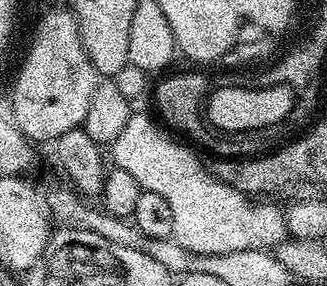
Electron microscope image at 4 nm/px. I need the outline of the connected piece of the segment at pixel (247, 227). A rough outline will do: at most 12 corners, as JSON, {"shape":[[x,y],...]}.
{"shape":[[132,113],[114,166],[158,193],[199,254],[266,251],[287,217]]}

